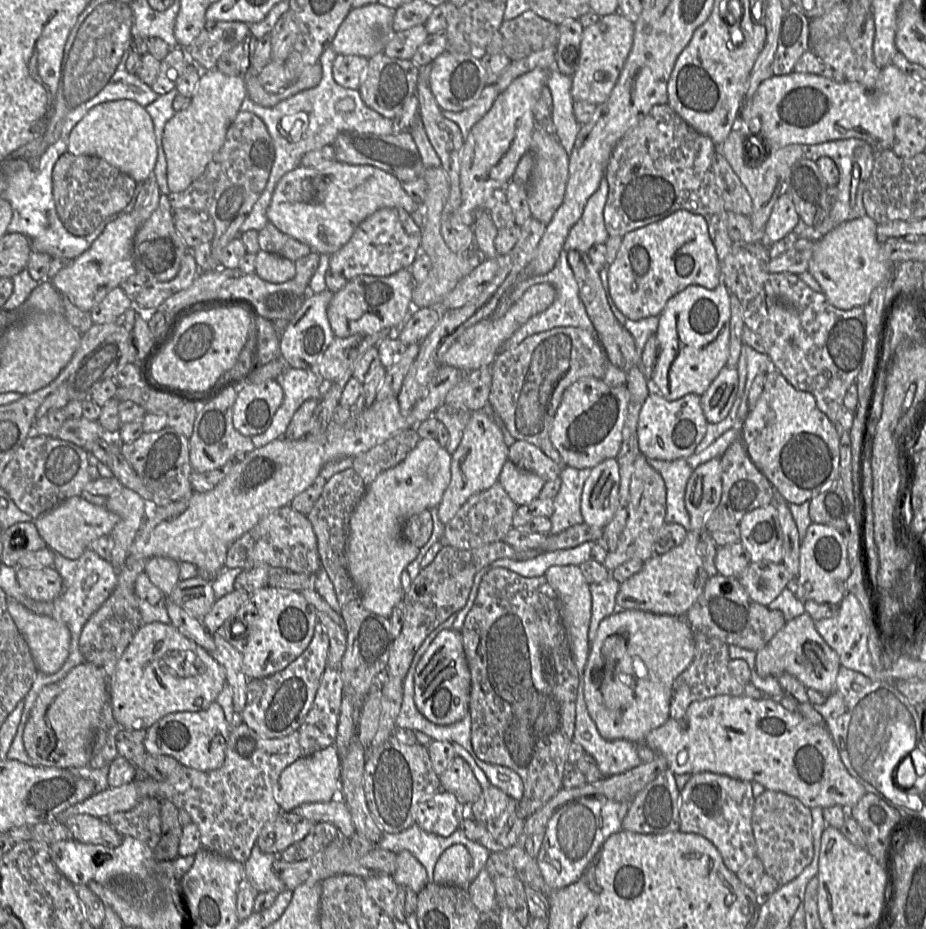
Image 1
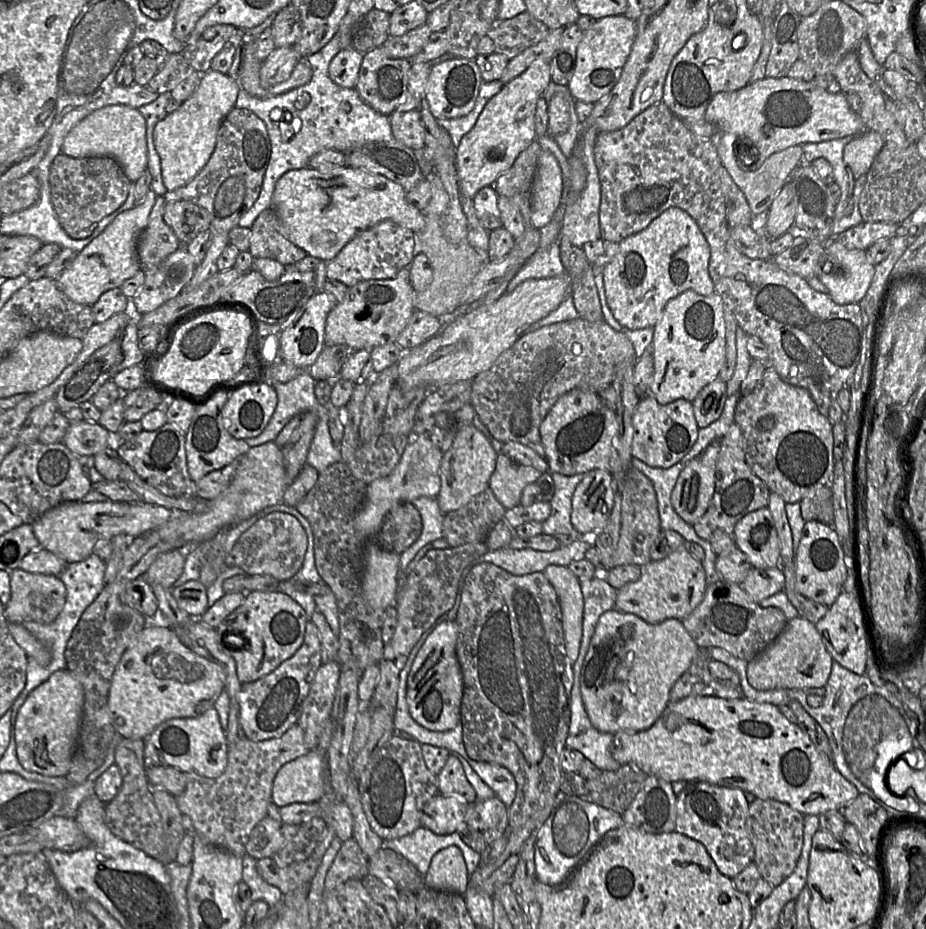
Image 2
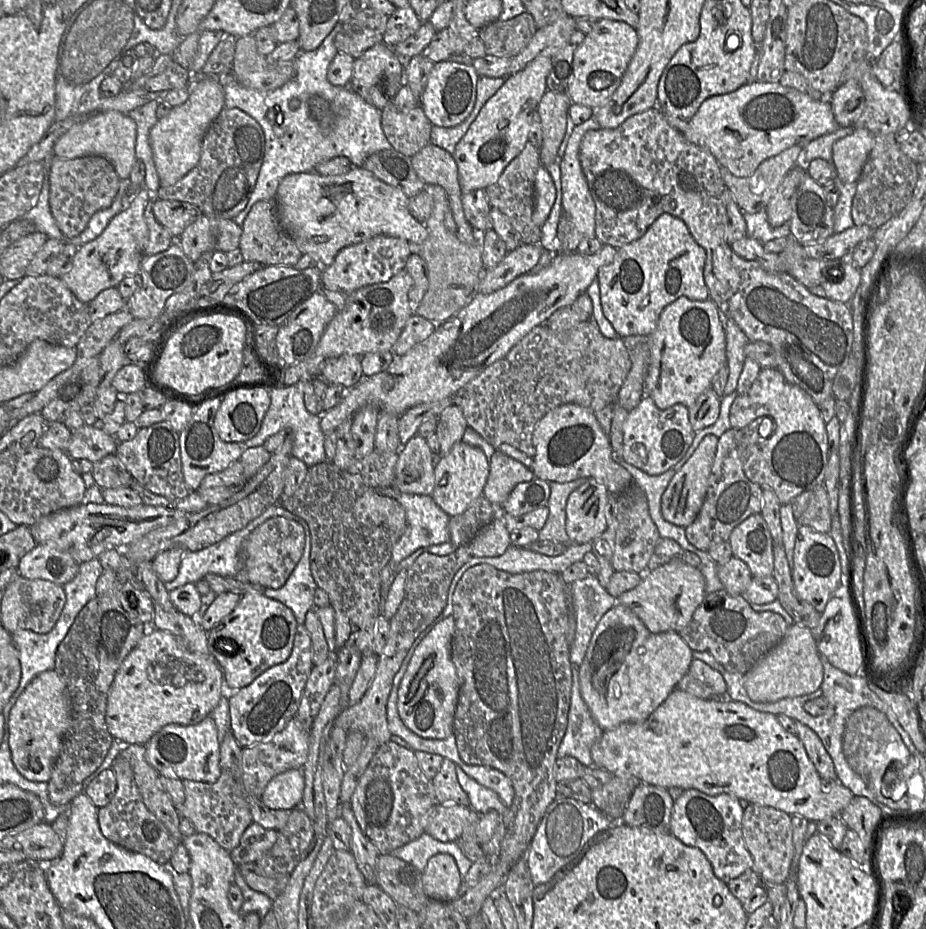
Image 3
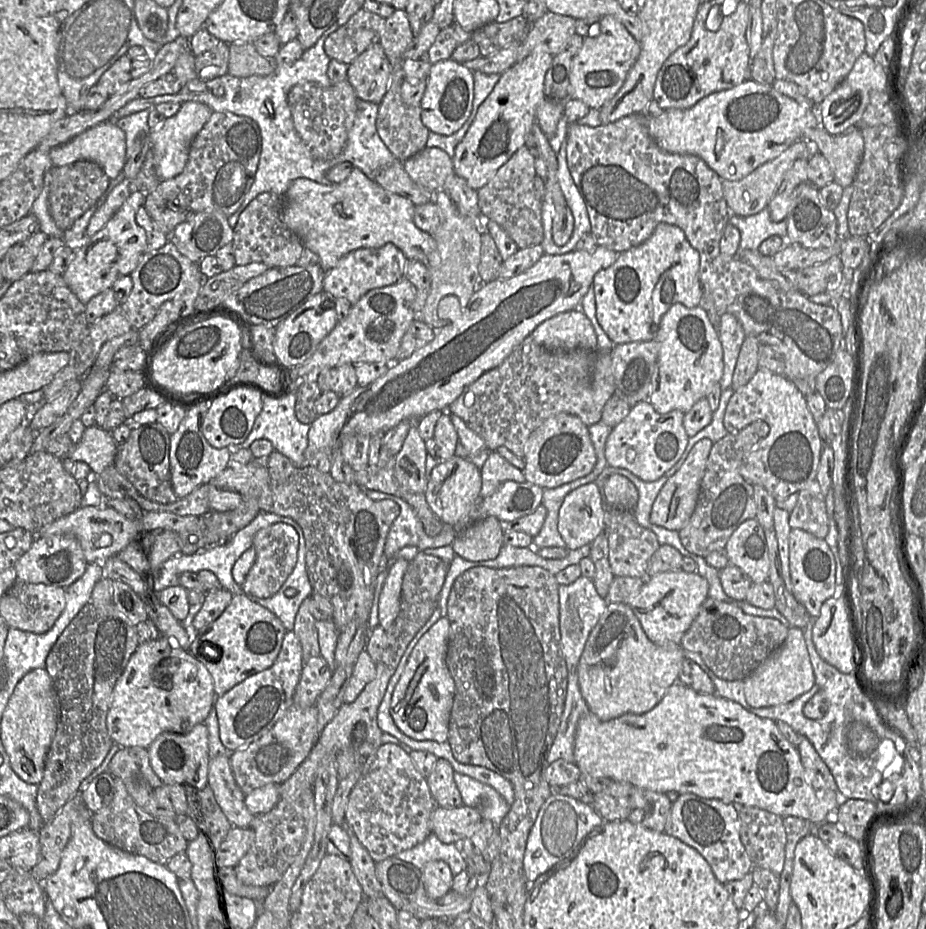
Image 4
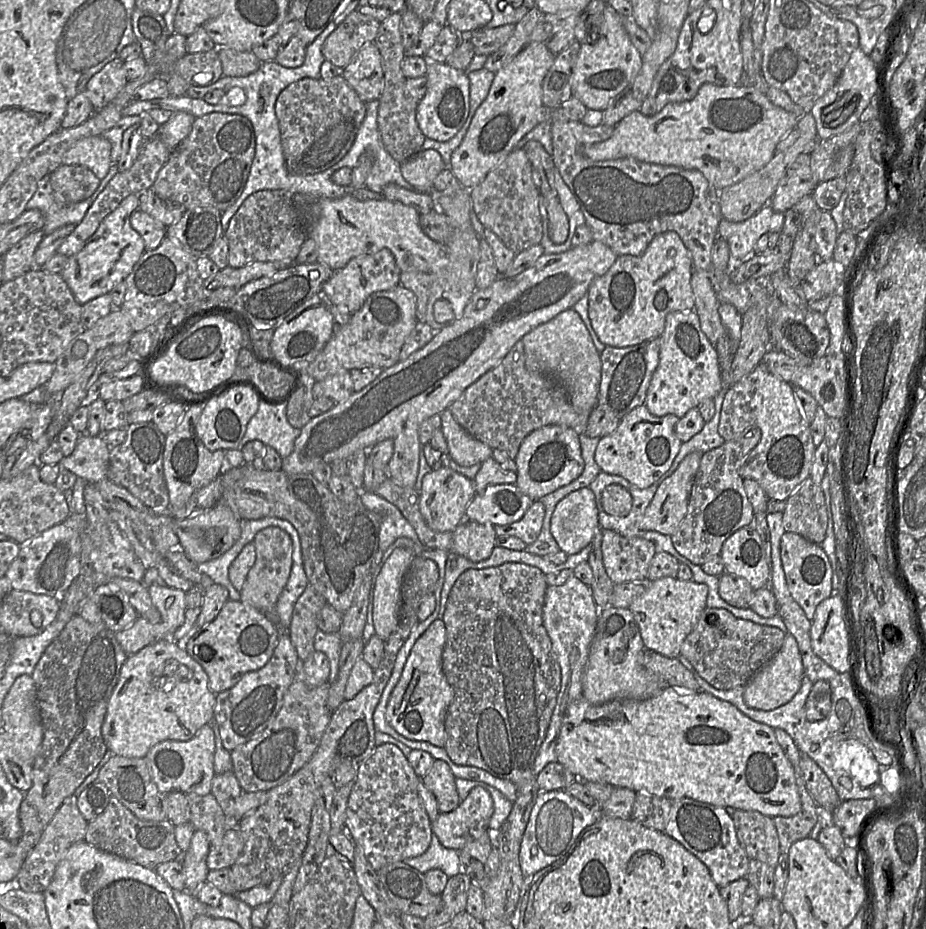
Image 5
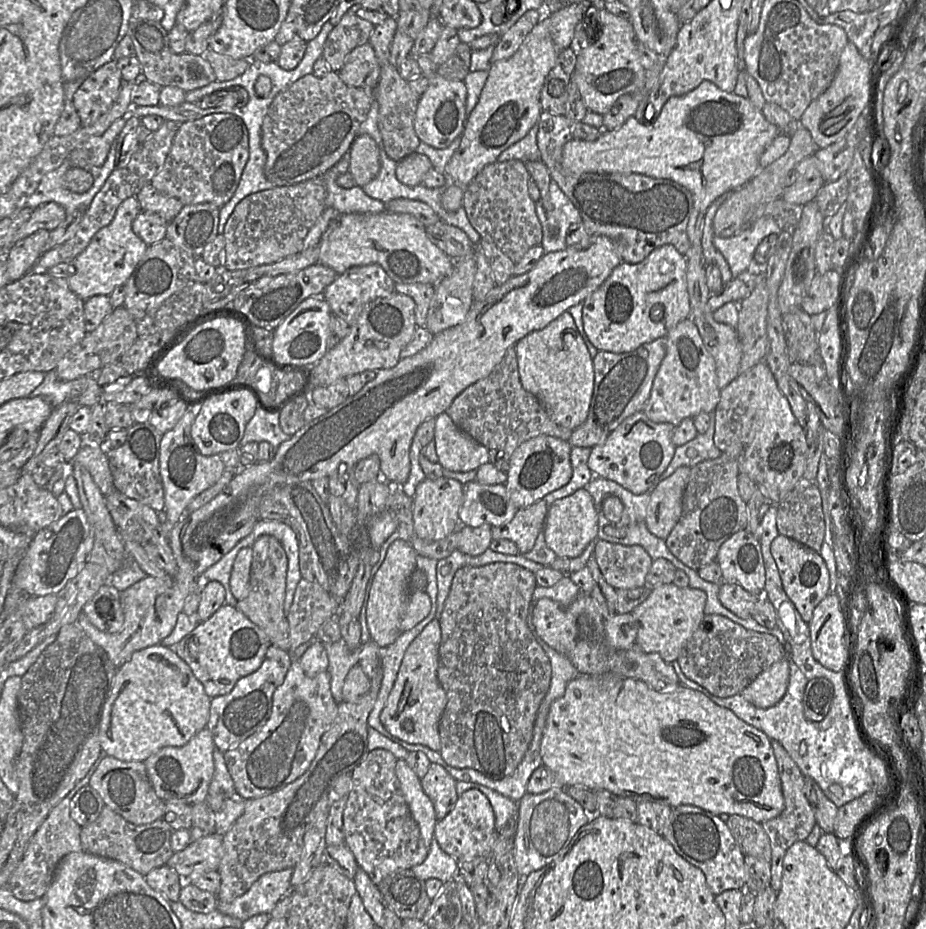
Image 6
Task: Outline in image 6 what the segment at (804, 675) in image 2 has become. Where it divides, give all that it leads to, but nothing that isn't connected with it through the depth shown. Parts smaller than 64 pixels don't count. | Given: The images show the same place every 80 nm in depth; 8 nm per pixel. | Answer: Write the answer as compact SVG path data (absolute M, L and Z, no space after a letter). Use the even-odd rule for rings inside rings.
M787 656L761 672L742 690L745 698L758 708L776 705L787 690L789 661Z

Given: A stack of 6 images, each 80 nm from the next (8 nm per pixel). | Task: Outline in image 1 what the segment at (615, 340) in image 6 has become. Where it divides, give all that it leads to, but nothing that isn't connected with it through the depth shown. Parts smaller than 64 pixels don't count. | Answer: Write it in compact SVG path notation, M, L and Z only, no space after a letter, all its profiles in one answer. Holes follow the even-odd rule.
M683 209L625 234L615 260L608 266L609 295L621 313L633 321L651 316L659 317L667 301L690 285L713 290L719 283L719 263L707 223L701 215Z

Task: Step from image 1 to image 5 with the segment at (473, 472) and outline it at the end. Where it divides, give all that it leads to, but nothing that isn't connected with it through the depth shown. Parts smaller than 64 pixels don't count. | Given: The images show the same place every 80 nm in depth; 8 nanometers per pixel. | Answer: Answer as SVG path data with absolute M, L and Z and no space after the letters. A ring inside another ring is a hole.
M447 467L423 477L419 491L419 509L427 525L438 532L453 532L465 520L465 512L477 491L473 480Z

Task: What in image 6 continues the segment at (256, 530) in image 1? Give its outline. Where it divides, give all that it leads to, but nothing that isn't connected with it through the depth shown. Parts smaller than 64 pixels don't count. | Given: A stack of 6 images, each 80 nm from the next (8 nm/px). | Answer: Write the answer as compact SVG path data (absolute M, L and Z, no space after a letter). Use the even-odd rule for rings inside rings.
M266 534L259 536L251 548L248 593L245 598L237 601L235 607L267 635L271 645L288 651L288 622L283 608L288 563L285 550L275 537Z

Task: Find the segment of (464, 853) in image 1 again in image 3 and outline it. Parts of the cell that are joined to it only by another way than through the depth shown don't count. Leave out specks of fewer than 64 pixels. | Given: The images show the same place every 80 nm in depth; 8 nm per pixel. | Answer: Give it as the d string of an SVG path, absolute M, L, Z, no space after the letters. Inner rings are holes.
M439 853L428 860L422 874L422 882L430 899L451 902L458 894L463 876L453 856Z

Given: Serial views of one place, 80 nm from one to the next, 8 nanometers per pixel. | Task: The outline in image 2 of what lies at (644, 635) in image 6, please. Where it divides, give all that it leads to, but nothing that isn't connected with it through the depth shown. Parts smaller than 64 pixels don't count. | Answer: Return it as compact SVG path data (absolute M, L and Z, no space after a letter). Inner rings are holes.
M684 542L664 559L649 561L642 566L640 578L618 590L615 609L634 614L650 624L669 618L682 620L701 602L705 590L705 572L701 562L688 552Z

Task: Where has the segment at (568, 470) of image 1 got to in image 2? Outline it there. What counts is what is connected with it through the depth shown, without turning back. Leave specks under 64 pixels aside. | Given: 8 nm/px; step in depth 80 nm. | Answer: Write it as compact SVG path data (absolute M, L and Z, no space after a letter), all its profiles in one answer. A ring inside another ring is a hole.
M552 473L555 492L549 501L551 513L542 522L542 533L558 538L563 543L573 541L588 541L592 536L582 536L571 523L571 501L577 485L584 479L585 474L580 473L566 476L560 473Z

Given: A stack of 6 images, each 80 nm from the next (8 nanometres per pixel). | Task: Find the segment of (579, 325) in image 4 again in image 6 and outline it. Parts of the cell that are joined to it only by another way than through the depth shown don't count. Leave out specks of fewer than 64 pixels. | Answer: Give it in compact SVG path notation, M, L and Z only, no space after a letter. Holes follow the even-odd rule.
M566 311L546 327L533 331L515 344L520 382L542 404L548 416L557 425L575 430L586 421L594 388L593 358L572 315Z

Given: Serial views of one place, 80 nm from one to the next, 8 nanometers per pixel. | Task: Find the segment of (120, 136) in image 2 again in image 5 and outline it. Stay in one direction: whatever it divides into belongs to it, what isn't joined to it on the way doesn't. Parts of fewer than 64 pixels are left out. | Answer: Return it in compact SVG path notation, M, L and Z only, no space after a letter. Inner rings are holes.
M102 135L89 136L77 141L62 157L62 164L81 165L103 179L111 165L111 143Z

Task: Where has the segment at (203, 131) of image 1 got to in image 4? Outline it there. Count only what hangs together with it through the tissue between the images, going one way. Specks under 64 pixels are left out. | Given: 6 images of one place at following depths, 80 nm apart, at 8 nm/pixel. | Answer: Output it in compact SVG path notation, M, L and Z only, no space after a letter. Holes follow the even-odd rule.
M187 101L171 117L164 118L150 130L150 146L156 161L159 180L169 180L179 175L185 168L193 139L209 120L213 110L200 102Z

